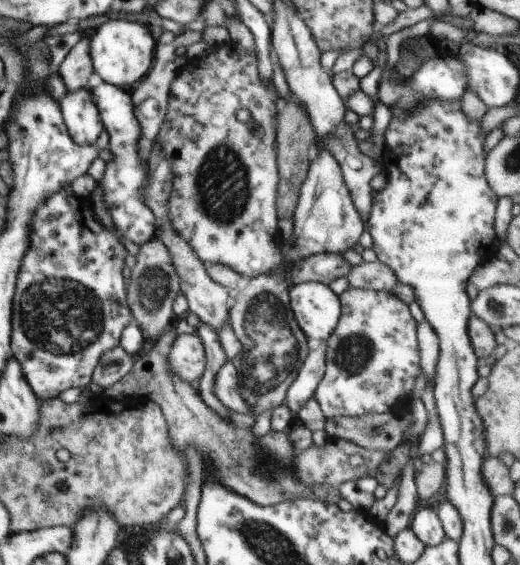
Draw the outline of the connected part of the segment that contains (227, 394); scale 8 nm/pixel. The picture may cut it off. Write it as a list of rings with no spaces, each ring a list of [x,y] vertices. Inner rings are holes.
[[[227,361],[218,371],[214,393],[216,397],[231,411],[252,415],[249,403],[238,392],[238,370],[231,361]]]

